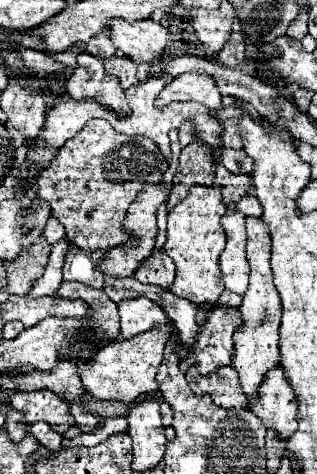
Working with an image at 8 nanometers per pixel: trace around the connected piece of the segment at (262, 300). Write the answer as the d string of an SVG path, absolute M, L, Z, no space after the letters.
M248 217L248 261L250 261L250 285L244 293L244 301L240 305L240 313L244 317L244 325L234 333L234 363L232 367L240 373L240 385L246 397L252 401L258 395L258 385L262 383L266 371L274 369L280 363L278 355L278 329L280 329L280 295L272 283L272 269L270 269L270 229L262 219Z

